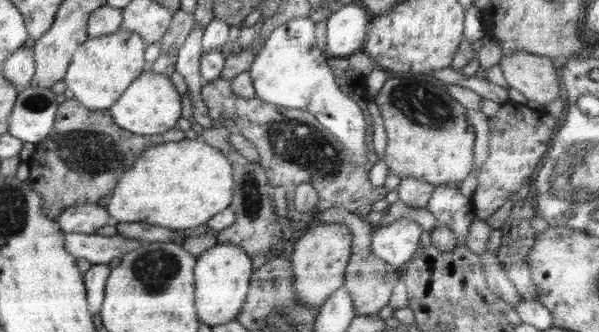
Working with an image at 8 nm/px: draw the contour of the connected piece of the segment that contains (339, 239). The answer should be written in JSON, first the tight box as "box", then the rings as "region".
{"box":[291,224,352,307],"region":[[[320,224],[306,231],[291,252],[293,289],[300,304],[318,307],[325,304],[345,284],[345,270],[352,254],[352,234],[346,224]]]}

